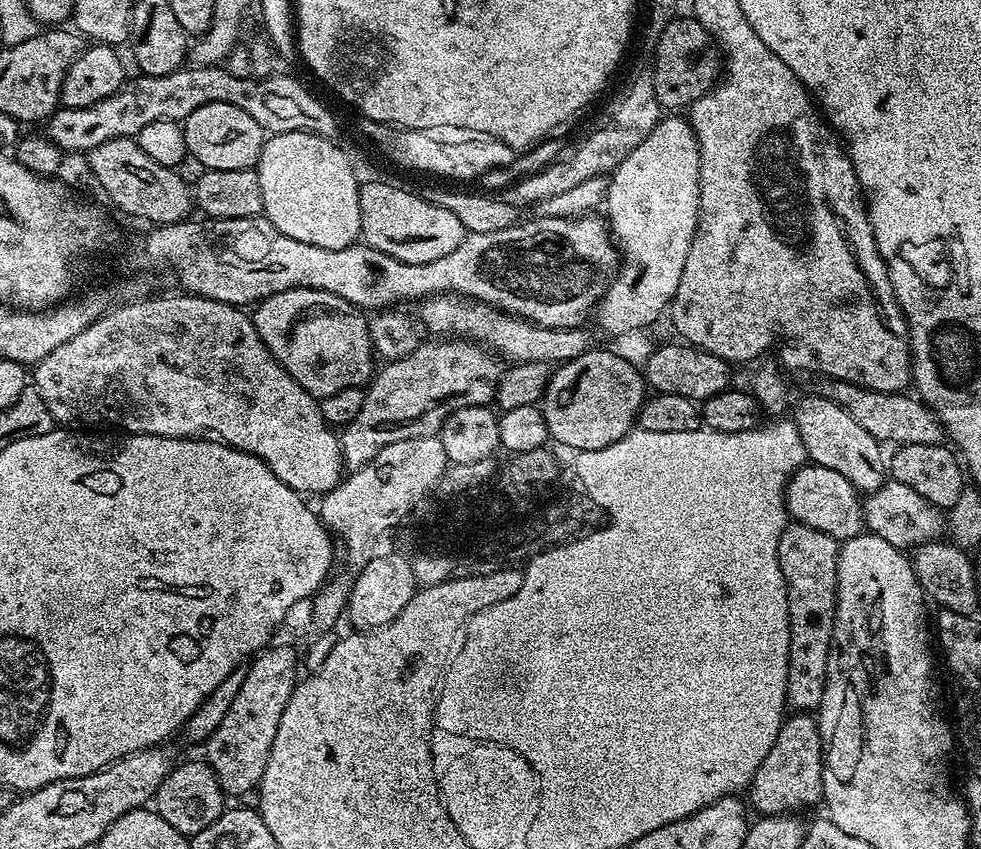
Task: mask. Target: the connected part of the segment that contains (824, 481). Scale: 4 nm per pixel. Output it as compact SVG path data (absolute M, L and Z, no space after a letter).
M805 462L796 469L784 489L784 506L795 523L822 530L840 542L865 531L864 506L857 488L838 470L830 470L826 466Z

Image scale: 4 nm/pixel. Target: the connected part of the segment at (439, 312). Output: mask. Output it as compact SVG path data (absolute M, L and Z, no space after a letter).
M455 294L429 296L419 305L420 312L428 319L428 328L432 332L465 332L468 338L482 341L485 345L493 344L498 351L509 356L509 361L523 362L526 360L564 360L570 362L583 352L589 351L588 336L579 327L575 328L541 328L540 325L513 316L491 304L465 302Z

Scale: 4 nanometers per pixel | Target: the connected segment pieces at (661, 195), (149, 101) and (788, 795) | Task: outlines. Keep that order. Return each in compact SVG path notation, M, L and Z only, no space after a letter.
M668 114L659 119L656 125L649 130L645 137L638 142L636 146L629 150L626 158L623 158L620 165L613 169L610 173L610 179L606 184L606 209L608 208L607 223L610 225L611 235L614 237L615 247L620 252L620 269L616 272L616 277L611 277L610 283L607 285L606 291L598 305L598 313L600 312L600 328L604 332L608 332L609 337L622 335L623 332L636 330L639 327L655 325L656 319L660 315L665 315L666 309L676 299L676 291L680 285L682 278L682 270L686 266L686 258L688 251L692 245L692 239L696 233L696 219L700 213L700 147L696 141L696 135L692 129L691 123L687 119L684 120L680 114Z
M181 66L177 72L165 76L137 75L137 80L129 79L124 87L119 88L113 96L102 98L102 102L94 102L94 106L85 108L56 109L46 121L46 134L65 153L85 153L88 149L114 138L130 136L135 138L142 126L159 120L182 122L198 106L206 106L210 102L226 102L230 106L238 106L238 110L246 110L254 122L268 134L288 134L290 132L314 132L325 136L327 132L338 132L338 128L328 128L324 124L324 116L316 116L312 108L300 108L300 104L292 104L292 100L276 100L276 92L268 92L268 88L260 88L261 79L252 76L238 78L230 74L227 66Z
M800 710L781 724L770 754L750 785L752 804L761 817L803 813L803 808L819 805L824 798L824 746L820 743L820 726L815 715Z

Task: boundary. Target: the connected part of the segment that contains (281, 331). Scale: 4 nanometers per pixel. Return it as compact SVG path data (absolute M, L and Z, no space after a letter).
M291 288L290 290L282 290L281 292L273 292L267 298L261 299L255 305L256 312L251 313L252 322L256 325L258 334L264 339L264 344L268 347L268 353L273 356L295 380L304 387L304 389L317 398L323 398L330 394L338 394L338 390L346 390L347 388L364 388L365 385L373 379L374 373L377 371L378 364L372 361L374 357L374 349L372 346L372 336L368 333L368 320L363 316L361 309L354 307L350 302L346 302L346 298L338 298L338 294L330 294L324 290L314 290L313 288Z

